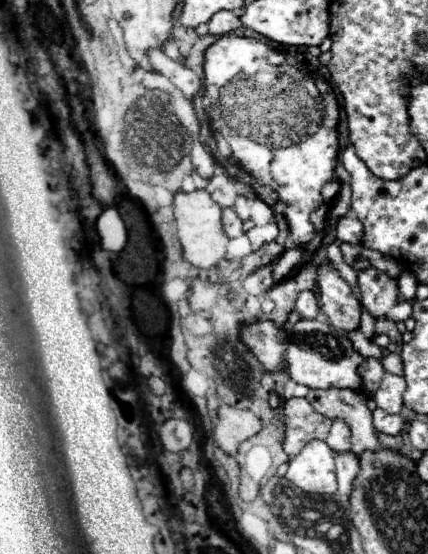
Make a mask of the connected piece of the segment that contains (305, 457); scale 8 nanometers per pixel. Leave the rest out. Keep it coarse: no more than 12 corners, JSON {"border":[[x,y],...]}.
{"border":[[310,441],[288,463],[286,479],[312,495],[338,489],[334,453]]}

